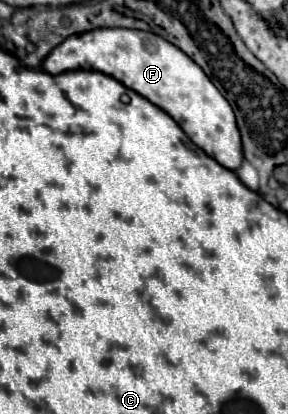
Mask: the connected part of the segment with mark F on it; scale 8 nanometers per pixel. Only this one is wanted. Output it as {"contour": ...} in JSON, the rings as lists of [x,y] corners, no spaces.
{"contour":[[[93,29],[71,35],[43,59],[41,67],[51,75],[73,69],[101,71],[169,113],[199,149],[227,169],[235,169],[243,161],[241,137],[231,105],[191,57],[155,33],[139,29]]]}

